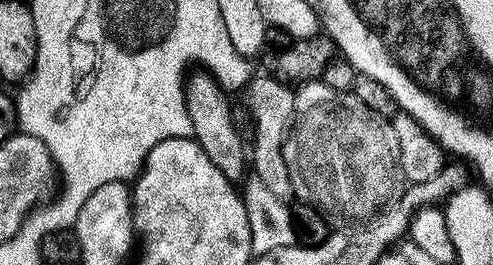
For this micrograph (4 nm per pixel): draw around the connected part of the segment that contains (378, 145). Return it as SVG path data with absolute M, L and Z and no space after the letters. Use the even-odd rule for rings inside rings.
M322 80L300 84L294 90L294 95L295 113L283 141L283 158L285 167L289 167L294 200L317 210L327 219L328 226L366 225L397 193L395 179L400 176L399 151L390 120L384 114L365 107L365 103L361 103L354 92L333 91L333 87L323 84Z

